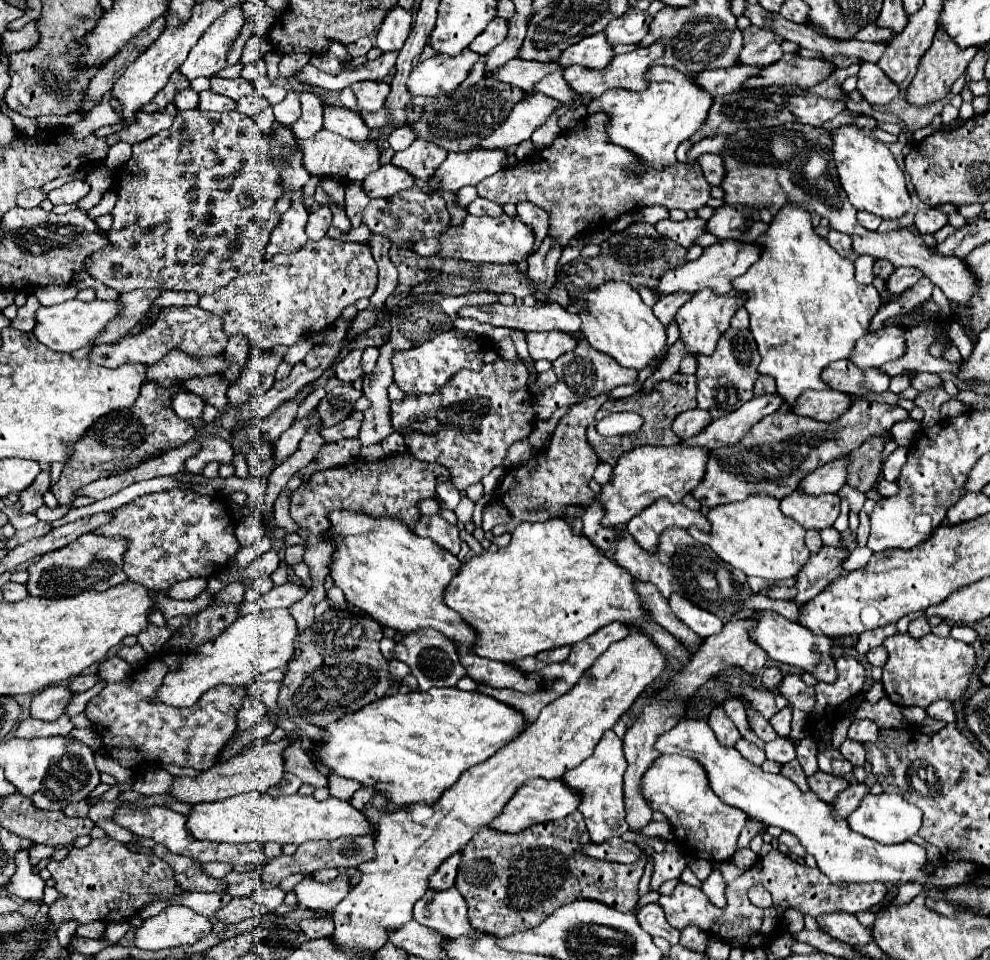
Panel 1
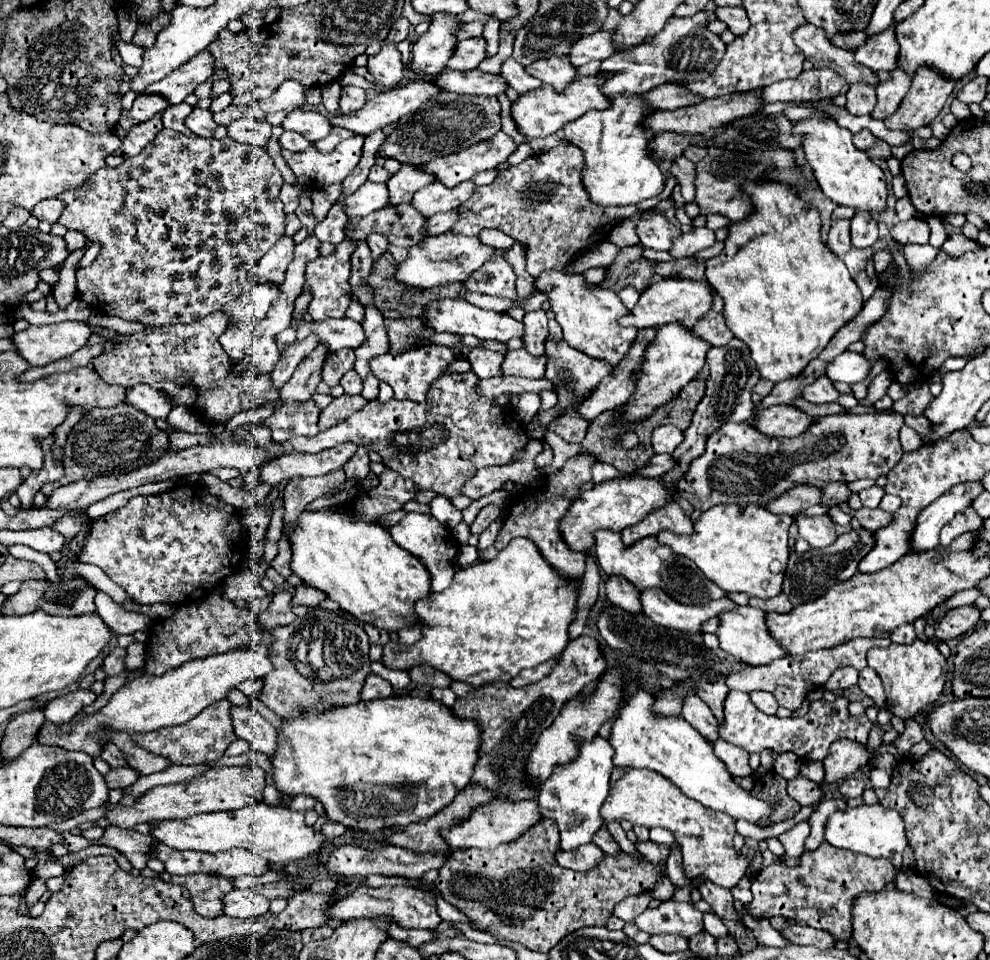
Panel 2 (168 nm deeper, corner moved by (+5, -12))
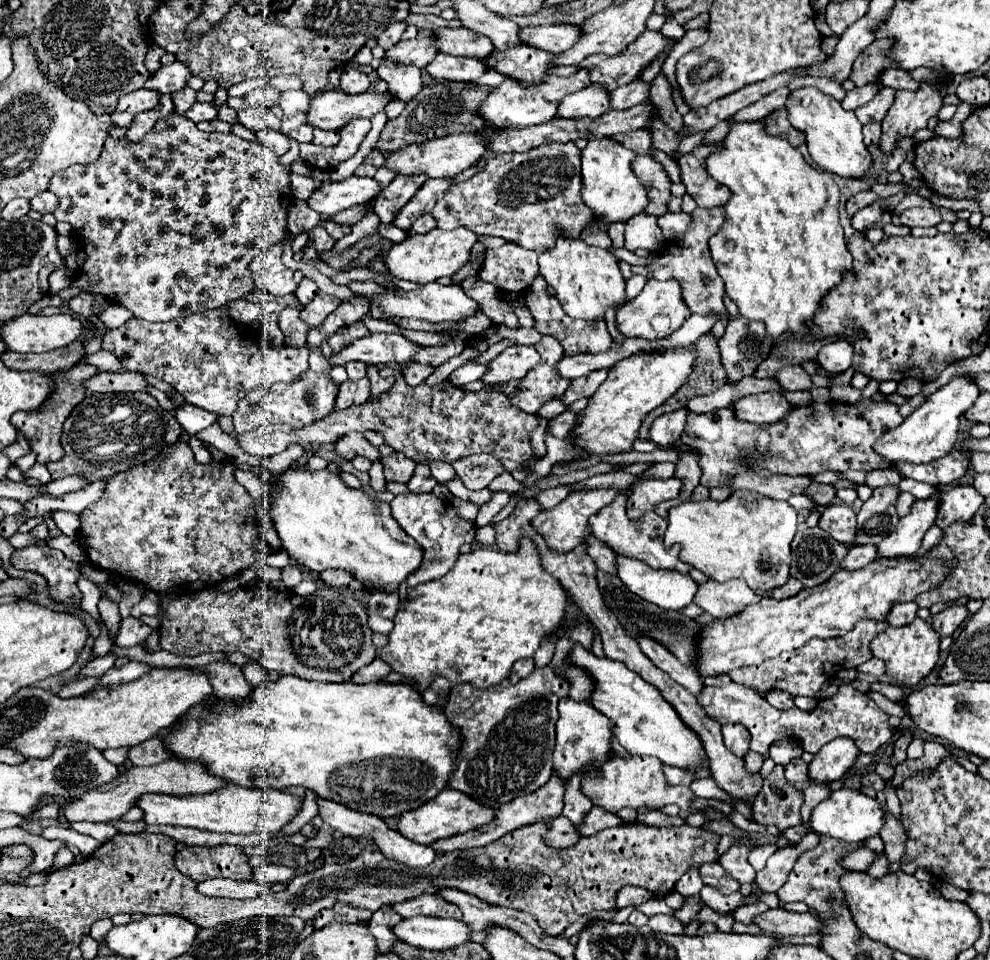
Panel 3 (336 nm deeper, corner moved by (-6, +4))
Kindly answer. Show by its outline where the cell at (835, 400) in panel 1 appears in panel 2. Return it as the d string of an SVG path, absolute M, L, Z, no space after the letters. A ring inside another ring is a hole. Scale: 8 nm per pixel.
M770 406L768 410L760 410L756 414L756 422L752 426L768 436L792 438L804 434L814 424L814 420L814 416L802 412L796 406Z

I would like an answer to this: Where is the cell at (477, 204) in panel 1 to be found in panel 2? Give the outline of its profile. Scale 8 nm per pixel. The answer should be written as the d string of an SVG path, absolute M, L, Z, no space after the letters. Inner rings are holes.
M484 228L480 234L480 240L488 246L494 246L494 248L500 248L500 250L506 250L514 244L514 238L510 238L508 234L496 230L496 228Z

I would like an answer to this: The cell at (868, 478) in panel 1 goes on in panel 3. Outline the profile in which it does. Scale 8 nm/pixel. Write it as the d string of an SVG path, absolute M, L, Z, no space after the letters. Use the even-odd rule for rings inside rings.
M813 482L811 488L807 488L807 492L803 492L805 496L809 496L817 508L825 508L833 502L835 498L835 488L831 484L817 484Z

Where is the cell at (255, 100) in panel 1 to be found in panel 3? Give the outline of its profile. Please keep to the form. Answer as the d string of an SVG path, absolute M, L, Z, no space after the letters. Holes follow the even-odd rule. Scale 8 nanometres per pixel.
M267 130L267 132L259 132L257 136L259 136L261 144L263 144L265 148L273 150L277 156L283 156L283 154L289 152L289 148L291 148L287 136L283 136L283 134L279 134L279 132L269 132L269 130Z

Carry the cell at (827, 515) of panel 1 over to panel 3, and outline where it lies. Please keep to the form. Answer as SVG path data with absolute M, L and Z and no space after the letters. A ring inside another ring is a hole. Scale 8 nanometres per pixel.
M831 504L821 510L819 526L829 532L839 544L845 544L847 548L857 546L855 534L857 534L857 516L855 512L845 504Z

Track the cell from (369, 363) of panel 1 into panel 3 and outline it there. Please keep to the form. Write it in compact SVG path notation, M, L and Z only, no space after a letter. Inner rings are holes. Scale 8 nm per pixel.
M349 362L349 364L345 366L345 370L347 370L347 376L349 376L351 380L365 378L365 374L367 374L367 366L365 366L363 362Z

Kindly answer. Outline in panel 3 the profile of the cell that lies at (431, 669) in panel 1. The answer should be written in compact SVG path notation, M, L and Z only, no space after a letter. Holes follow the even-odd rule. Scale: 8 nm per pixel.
M397 494L391 502L391 512L399 526L423 548L423 564L407 578L409 588L443 578L453 568L459 556L459 546L475 544L475 524L459 518L451 502L445 502L433 494Z

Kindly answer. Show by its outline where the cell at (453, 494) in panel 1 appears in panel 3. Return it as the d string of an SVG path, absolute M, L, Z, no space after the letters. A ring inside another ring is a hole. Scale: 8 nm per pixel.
M417 464L415 474L413 474L411 480L407 482L407 488L409 488L409 492L413 492L413 494L421 494L421 492L431 492L435 484L437 484L437 482L431 478L429 466L427 466L427 464Z

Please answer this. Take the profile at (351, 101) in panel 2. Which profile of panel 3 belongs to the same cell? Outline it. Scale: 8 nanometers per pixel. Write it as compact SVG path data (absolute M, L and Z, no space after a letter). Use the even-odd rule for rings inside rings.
M345 66L343 68L343 74L341 74L341 84L339 88L347 94L361 94L361 92L367 92L371 86L367 74L351 68L351 66Z

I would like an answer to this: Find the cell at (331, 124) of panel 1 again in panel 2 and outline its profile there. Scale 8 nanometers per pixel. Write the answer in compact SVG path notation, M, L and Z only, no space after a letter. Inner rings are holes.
M294 110L284 118L282 126L286 130L302 132L304 137L313 143L332 132L332 122L328 120L328 116L314 110Z

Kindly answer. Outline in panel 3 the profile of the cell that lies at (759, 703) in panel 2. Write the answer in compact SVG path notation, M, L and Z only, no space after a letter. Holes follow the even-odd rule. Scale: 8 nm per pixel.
M771 690L771 692L767 692L765 700L767 700L771 706L779 708L779 710L787 710L787 708L793 708L793 706L795 706L795 704L793 704L793 696L787 694L787 692L781 692L781 690Z

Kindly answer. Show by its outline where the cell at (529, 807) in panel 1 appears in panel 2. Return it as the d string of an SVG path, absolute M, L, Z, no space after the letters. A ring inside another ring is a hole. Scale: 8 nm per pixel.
M494 800L490 804L476 808L468 816L468 820L464 820L460 826L446 830L444 838L448 844L452 844L452 850L458 850L458 848L492 850L492 848L498 848L500 844L510 844L512 840L518 840L520 834L524 834L528 828L532 828L532 824L538 824L540 820L542 816L536 800L518 800L516 804L508 800Z

